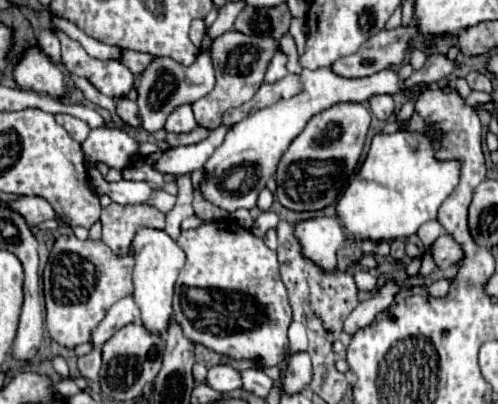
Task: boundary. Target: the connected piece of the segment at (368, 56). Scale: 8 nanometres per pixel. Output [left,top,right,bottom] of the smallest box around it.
[331,27,421,77]

